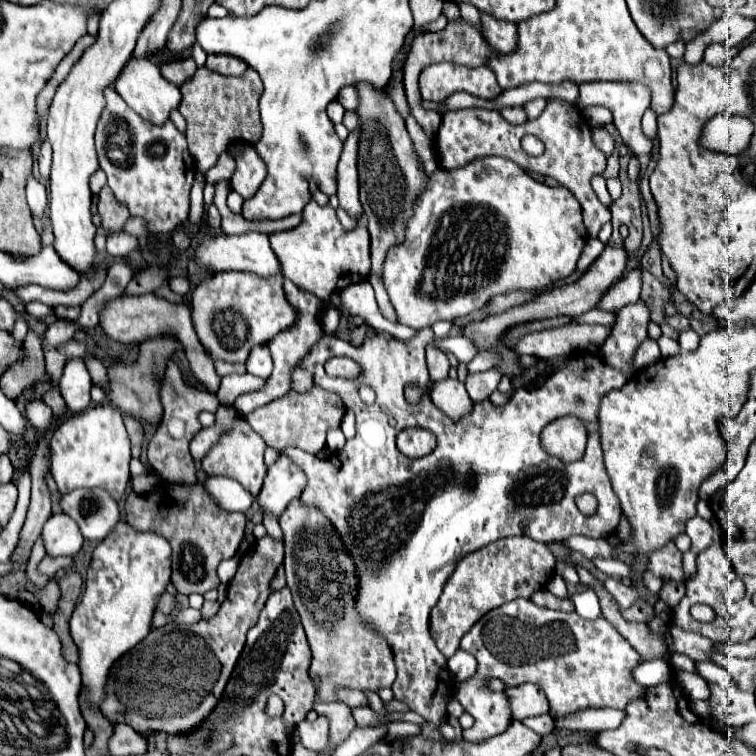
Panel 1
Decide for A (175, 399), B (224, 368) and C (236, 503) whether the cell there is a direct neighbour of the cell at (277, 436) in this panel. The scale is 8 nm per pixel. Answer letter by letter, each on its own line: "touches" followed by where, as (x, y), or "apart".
A: apart
B: apart
C: apart

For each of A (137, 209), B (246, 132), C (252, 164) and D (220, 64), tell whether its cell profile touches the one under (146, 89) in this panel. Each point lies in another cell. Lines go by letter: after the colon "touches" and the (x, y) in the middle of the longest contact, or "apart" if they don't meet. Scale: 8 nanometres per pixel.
A: touches (134, 110)
B: touches (180, 96)
C: apart
D: apart

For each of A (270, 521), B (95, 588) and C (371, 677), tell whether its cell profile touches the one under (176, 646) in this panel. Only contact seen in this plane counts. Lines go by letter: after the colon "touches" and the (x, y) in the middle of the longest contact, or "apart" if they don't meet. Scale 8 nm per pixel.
A: touches (274, 536)
B: touches (116, 660)
C: touches (284, 552)

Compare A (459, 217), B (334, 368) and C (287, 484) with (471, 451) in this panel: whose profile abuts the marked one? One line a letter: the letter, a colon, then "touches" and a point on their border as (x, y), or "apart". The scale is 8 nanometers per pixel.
A: touches (423, 327)
B: touches (340, 376)
C: touches (301, 470)

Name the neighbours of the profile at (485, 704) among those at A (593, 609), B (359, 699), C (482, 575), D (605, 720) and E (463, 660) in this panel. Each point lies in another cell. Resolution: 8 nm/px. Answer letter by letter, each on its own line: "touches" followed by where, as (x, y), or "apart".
A: touches (586, 618)
B: apart
C: touches (485, 614)
D: touches (590, 708)
E: touches (476, 665)

